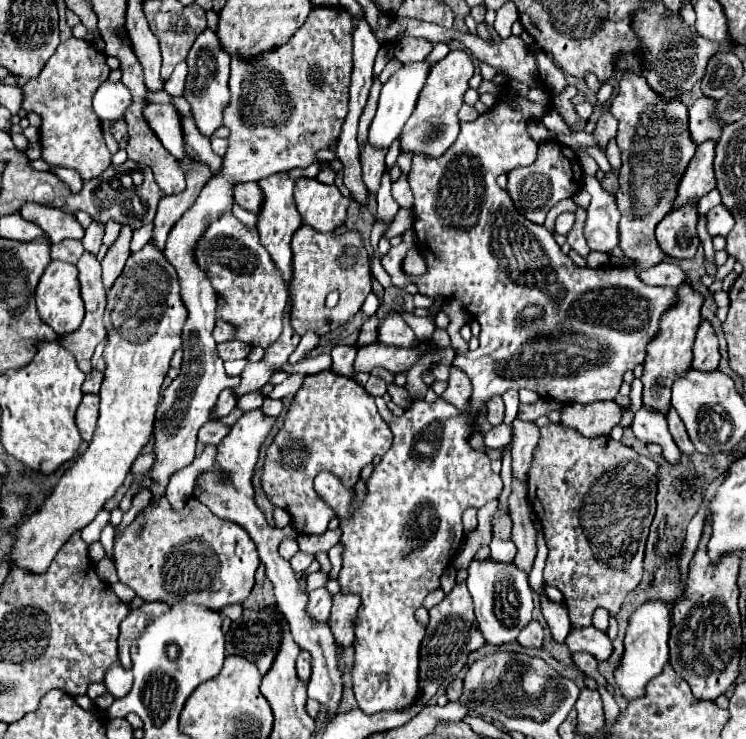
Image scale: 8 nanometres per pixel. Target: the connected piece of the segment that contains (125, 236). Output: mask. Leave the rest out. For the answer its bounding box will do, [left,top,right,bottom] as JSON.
[102,227,132,291]

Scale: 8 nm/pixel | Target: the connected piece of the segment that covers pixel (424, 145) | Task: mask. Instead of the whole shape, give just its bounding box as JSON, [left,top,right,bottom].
[400,51,474,157]

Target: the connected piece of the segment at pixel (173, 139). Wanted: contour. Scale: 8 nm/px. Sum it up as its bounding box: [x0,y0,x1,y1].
[144,105,184,159]

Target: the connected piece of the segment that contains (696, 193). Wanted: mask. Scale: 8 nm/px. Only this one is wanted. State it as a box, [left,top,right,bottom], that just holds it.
[672,141,716,209]

